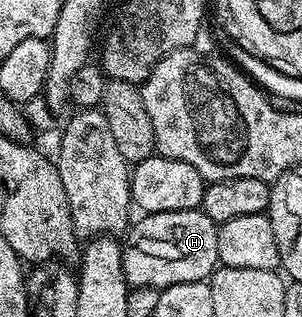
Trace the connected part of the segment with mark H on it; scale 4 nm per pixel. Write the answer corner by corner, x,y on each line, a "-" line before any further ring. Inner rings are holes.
199,208
176,212
148,212
139,217
139,221
136,219
128,227
122,241
123,269
131,288
162,290
181,282
207,280
220,267
217,254
219,225

